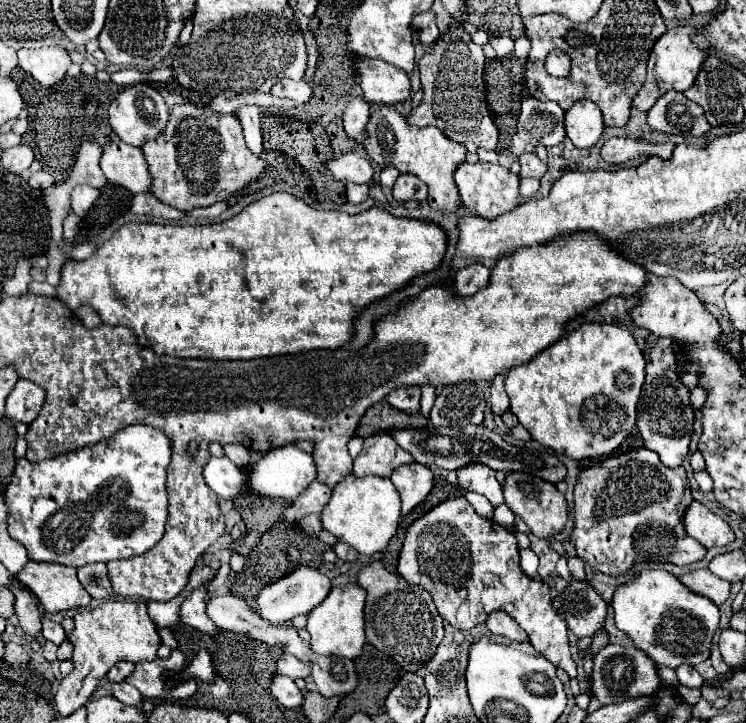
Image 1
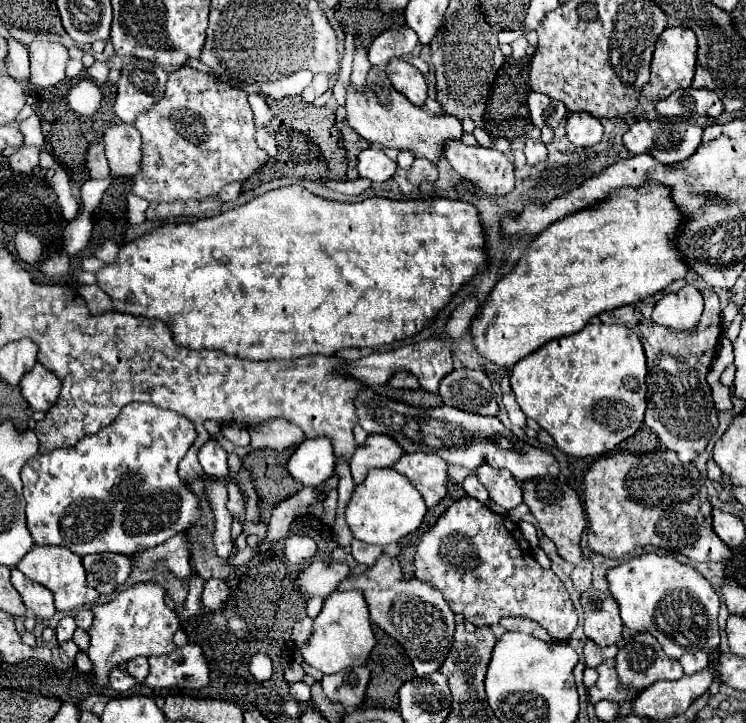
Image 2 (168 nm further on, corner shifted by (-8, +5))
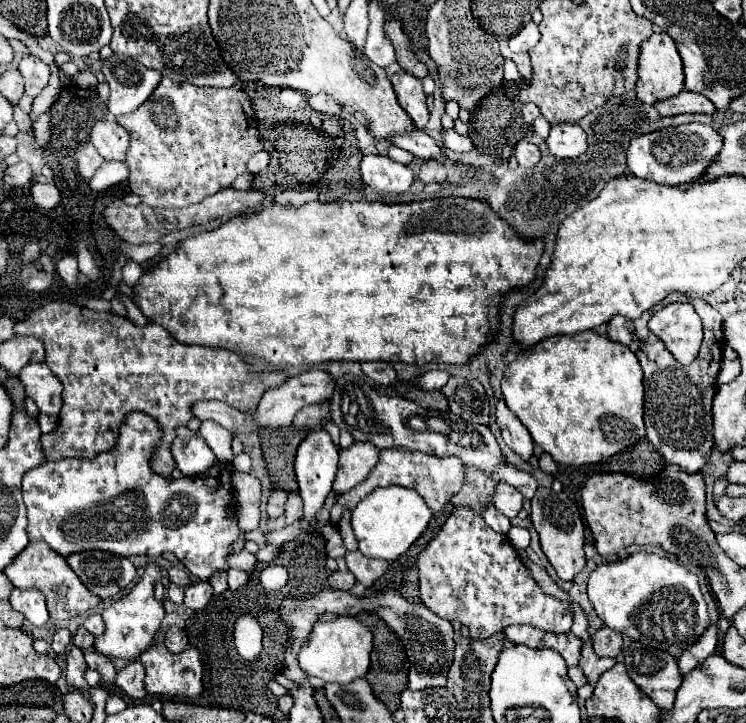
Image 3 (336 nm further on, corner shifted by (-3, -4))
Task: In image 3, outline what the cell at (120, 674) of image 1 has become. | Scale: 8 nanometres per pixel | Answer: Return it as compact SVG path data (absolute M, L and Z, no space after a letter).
M131 662L127 664L123 670L117 672L117 680L115 684L133 700L139 700L143 698L147 692L145 692L145 686L143 686L143 678L145 678L145 670L143 670L143 664L141 662Z

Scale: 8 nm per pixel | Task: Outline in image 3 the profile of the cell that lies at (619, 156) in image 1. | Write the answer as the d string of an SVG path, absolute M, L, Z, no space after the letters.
M707 124L669 126L633 138L627 150L627 166L637 178L677 186L683 182L697 180L703 174L703 168L707 168L707 164L715 158L715 152L719 152L719 144L719 134Z

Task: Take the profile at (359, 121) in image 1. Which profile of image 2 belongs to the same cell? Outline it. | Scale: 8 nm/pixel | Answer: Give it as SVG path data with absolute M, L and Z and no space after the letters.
M356 41L356 53L354 53L354 67L352 67L352 83L358 91L364 89L366 85L366 75L370 69L368 61L368 49L362 45L362 41Z

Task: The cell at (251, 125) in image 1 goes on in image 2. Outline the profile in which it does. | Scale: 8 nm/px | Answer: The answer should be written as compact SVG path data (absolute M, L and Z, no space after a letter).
M264 127L258 129L258 133L256 133L256 142L260 145L261 149L264 149L270 159L274 159L278 154L276 139L274 139L274 135L272 135L268 129L264 129Z

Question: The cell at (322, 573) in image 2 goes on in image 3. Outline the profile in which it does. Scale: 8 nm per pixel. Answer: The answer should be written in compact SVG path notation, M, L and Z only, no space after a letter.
M333 572L329 576L329 586L331 588L339 588L339 590L351 590L351 586L355 584L355 576L351 572Z

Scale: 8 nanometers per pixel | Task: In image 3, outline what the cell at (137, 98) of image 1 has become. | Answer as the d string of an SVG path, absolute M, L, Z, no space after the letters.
M113 54L103 62L105 80L111 86L109 112L125 116L135 112L159 86L161 74L145 68L123 54Z

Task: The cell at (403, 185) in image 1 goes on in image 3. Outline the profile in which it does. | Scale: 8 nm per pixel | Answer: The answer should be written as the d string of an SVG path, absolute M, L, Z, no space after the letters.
M427 160L421 170L419 170L419 180L423 184L433 184L433 182L445 182L447 170L439 160Z

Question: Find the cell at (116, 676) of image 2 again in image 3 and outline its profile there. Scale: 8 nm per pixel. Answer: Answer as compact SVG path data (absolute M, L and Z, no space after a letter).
M89 648L89 650L85 650L85 660L87 660L87 666L89 668L93 668L93 670L97 670L101 674L101 678L103 678L105 684L111 686L115 682L117 670L115 670L113 662L107 656L95 652L95 648Z

